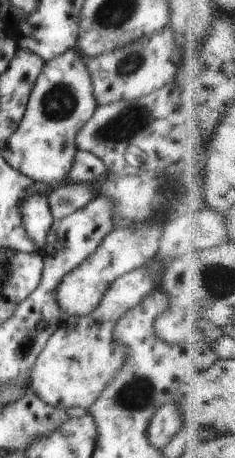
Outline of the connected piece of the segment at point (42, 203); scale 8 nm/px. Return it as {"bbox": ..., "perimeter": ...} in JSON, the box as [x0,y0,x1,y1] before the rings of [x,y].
{"bbox":[20,193,54,252],"perimeter":[[[44,193],[30,195],[22,203],[20,211],[22,211],[22,221],[24,221],[26,233],[34,241],[37,251],[40,252],[48,239],[48,232],[54,220],[50,207],[48,207],[48,196]]]}

